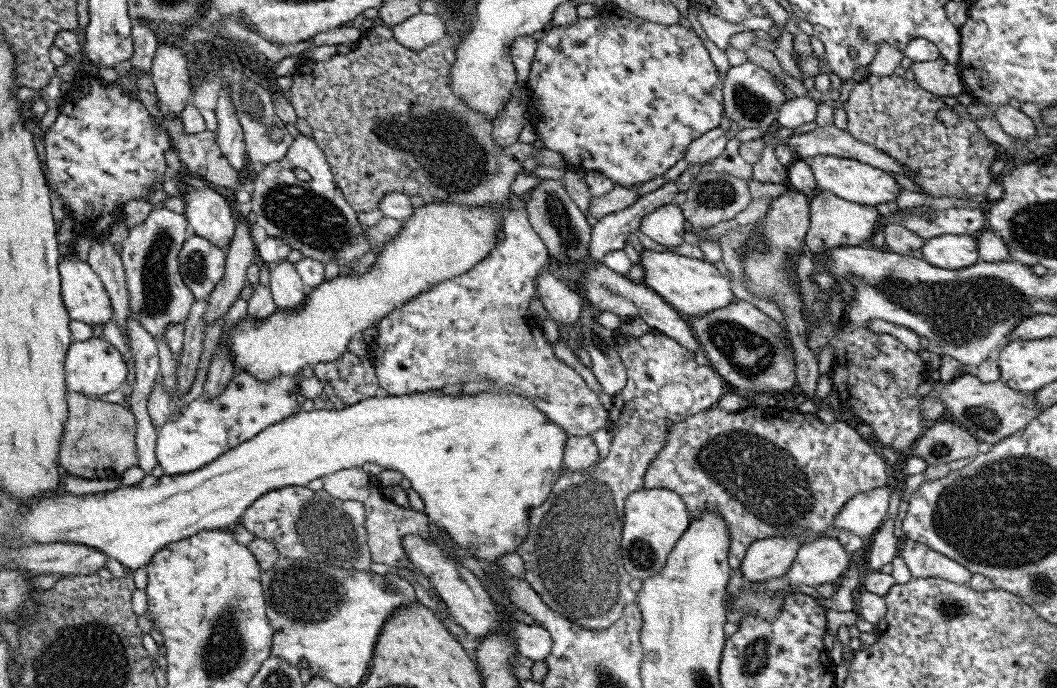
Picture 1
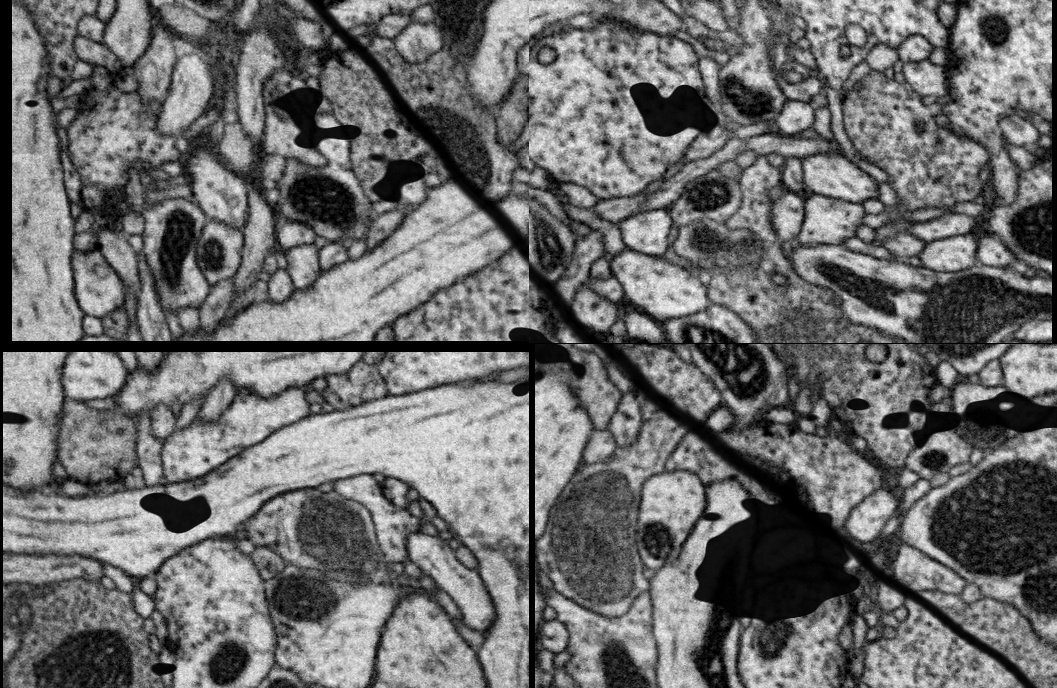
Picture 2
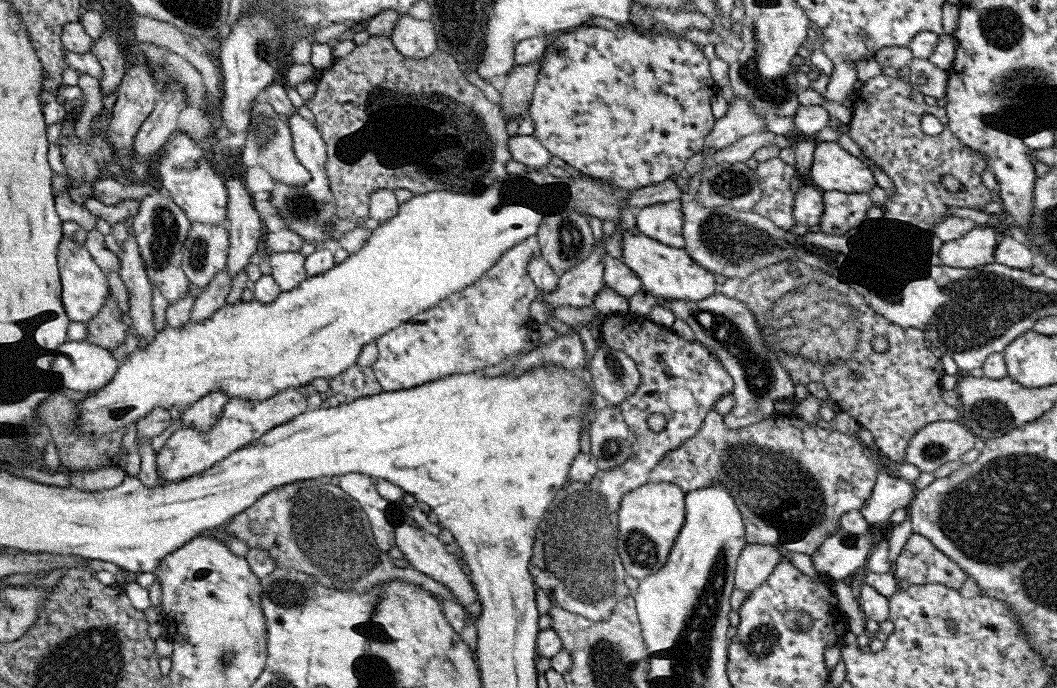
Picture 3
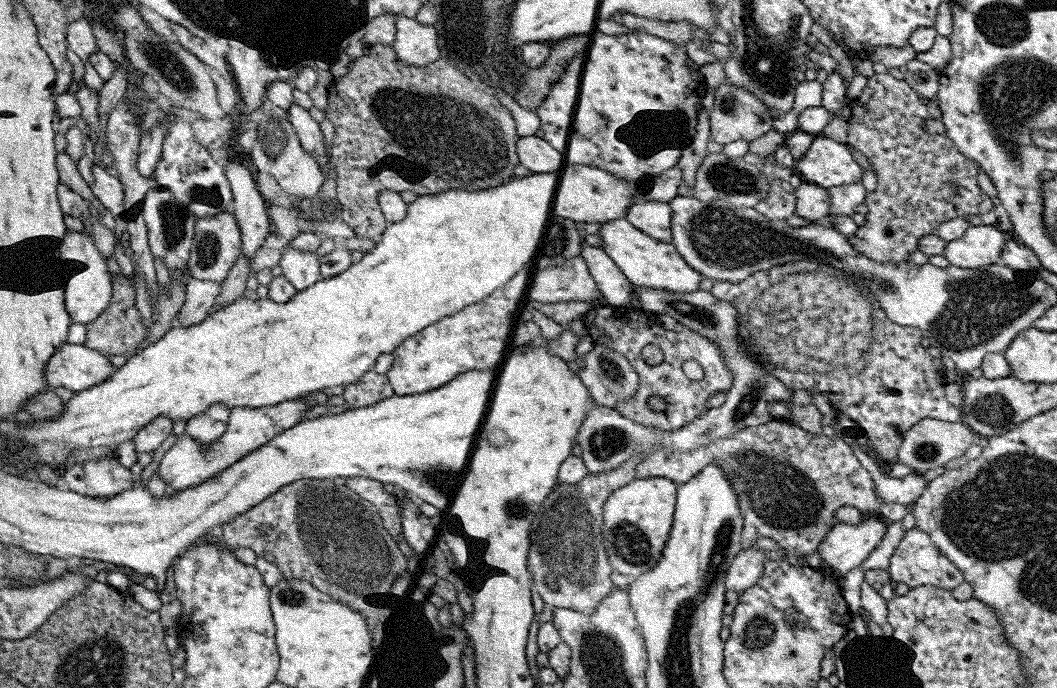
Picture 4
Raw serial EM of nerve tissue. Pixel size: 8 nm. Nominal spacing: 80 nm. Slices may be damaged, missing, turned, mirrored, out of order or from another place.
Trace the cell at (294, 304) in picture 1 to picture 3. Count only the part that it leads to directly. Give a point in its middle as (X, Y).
(290, 270)

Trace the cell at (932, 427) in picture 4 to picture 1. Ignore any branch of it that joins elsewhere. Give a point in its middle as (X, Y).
(945, 443)

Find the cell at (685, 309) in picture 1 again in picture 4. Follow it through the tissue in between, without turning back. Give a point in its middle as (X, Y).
(654, 264)

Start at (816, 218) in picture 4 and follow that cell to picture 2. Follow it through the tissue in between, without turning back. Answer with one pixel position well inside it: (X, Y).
(787, 215)

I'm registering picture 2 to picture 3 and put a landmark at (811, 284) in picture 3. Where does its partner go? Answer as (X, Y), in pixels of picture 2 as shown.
(798, 291)

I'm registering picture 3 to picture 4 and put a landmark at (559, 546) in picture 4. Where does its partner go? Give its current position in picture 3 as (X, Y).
(570, 550)

